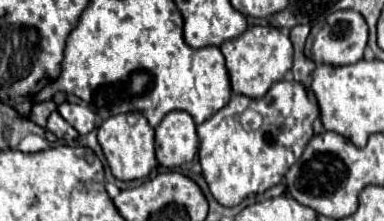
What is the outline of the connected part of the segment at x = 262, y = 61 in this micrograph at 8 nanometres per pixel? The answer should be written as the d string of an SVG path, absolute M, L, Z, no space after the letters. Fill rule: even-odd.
M253 26L245 30L239 38L223 42L219 48L227 60L233 92L249 96L249 98L265 96L265 92L275 82L283 80L285 72L293 64L293 44L289 36L285 36L279 28L273 28L273 26Z

